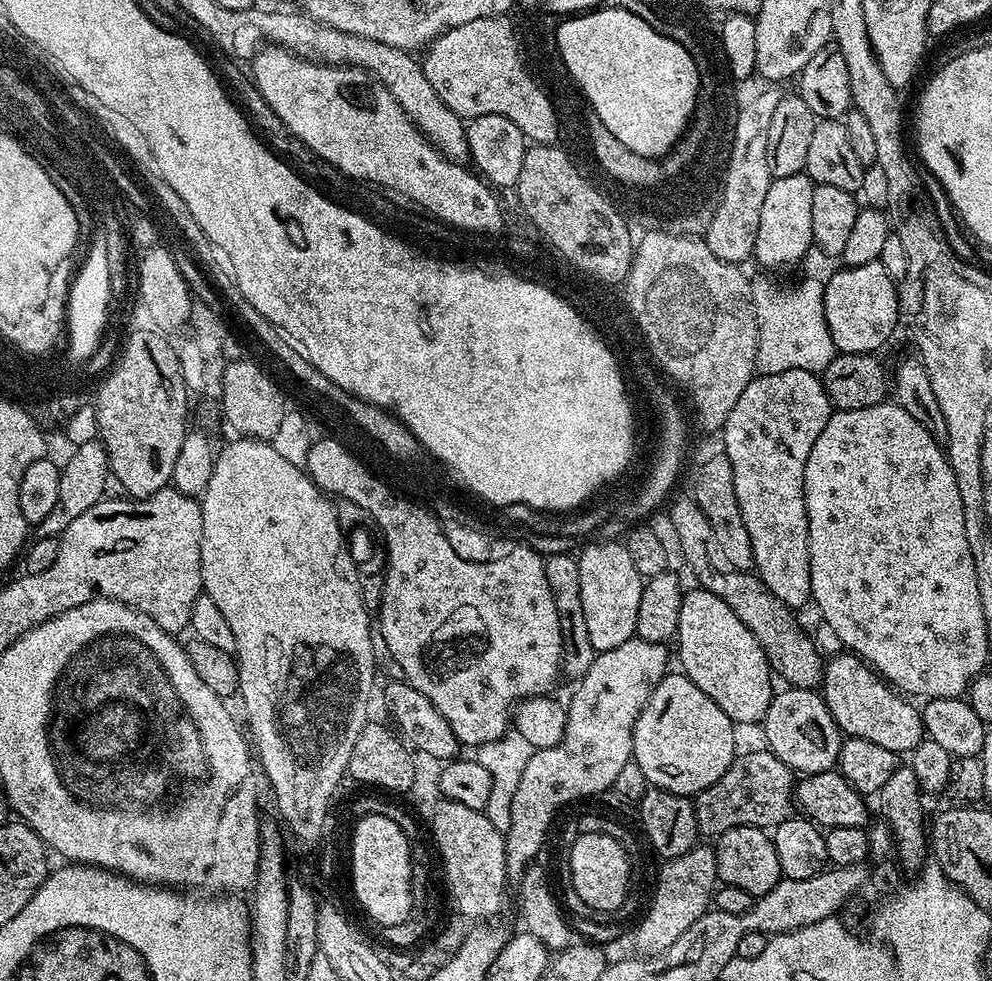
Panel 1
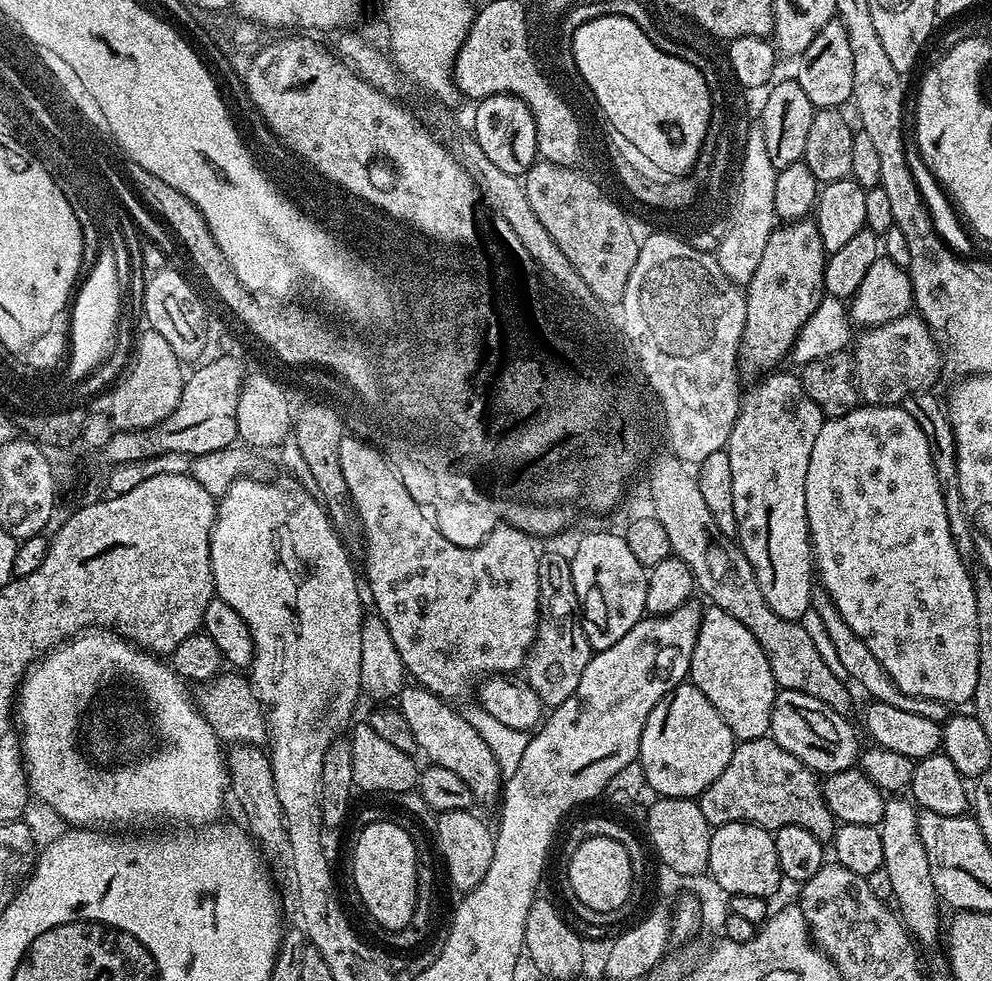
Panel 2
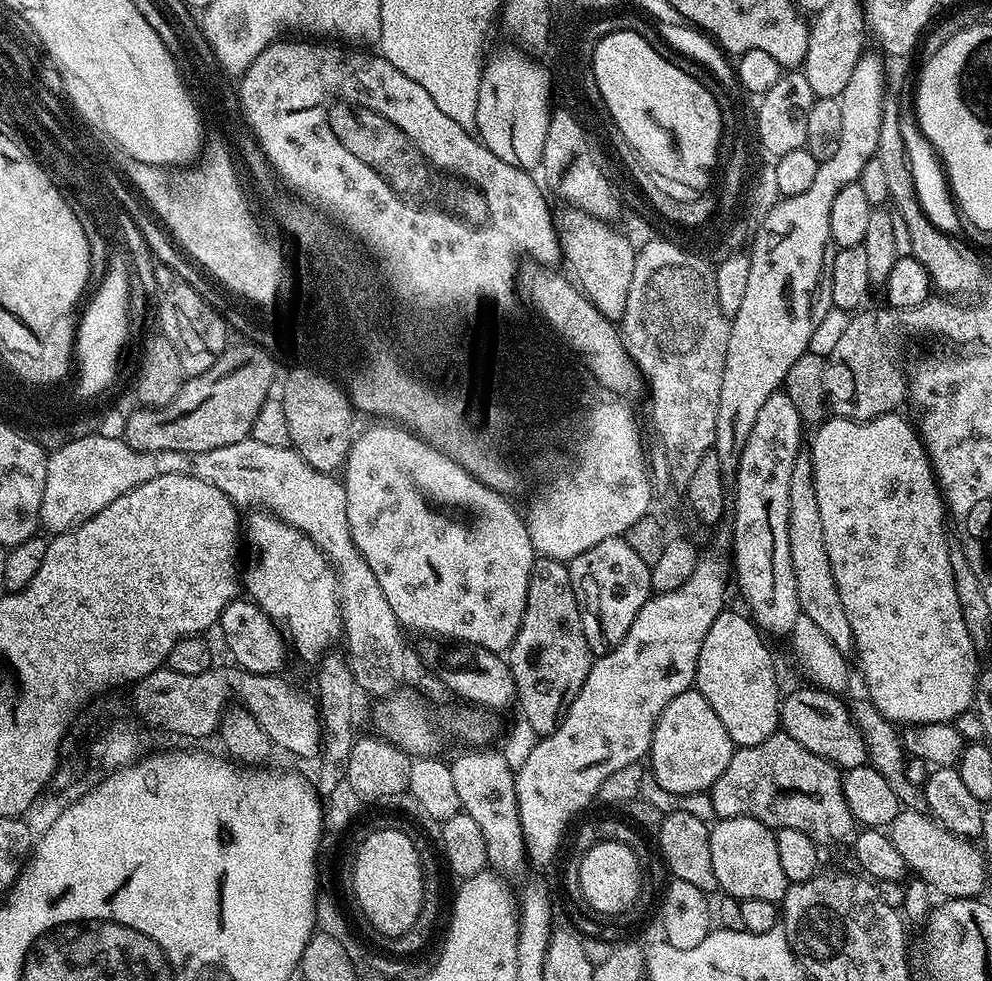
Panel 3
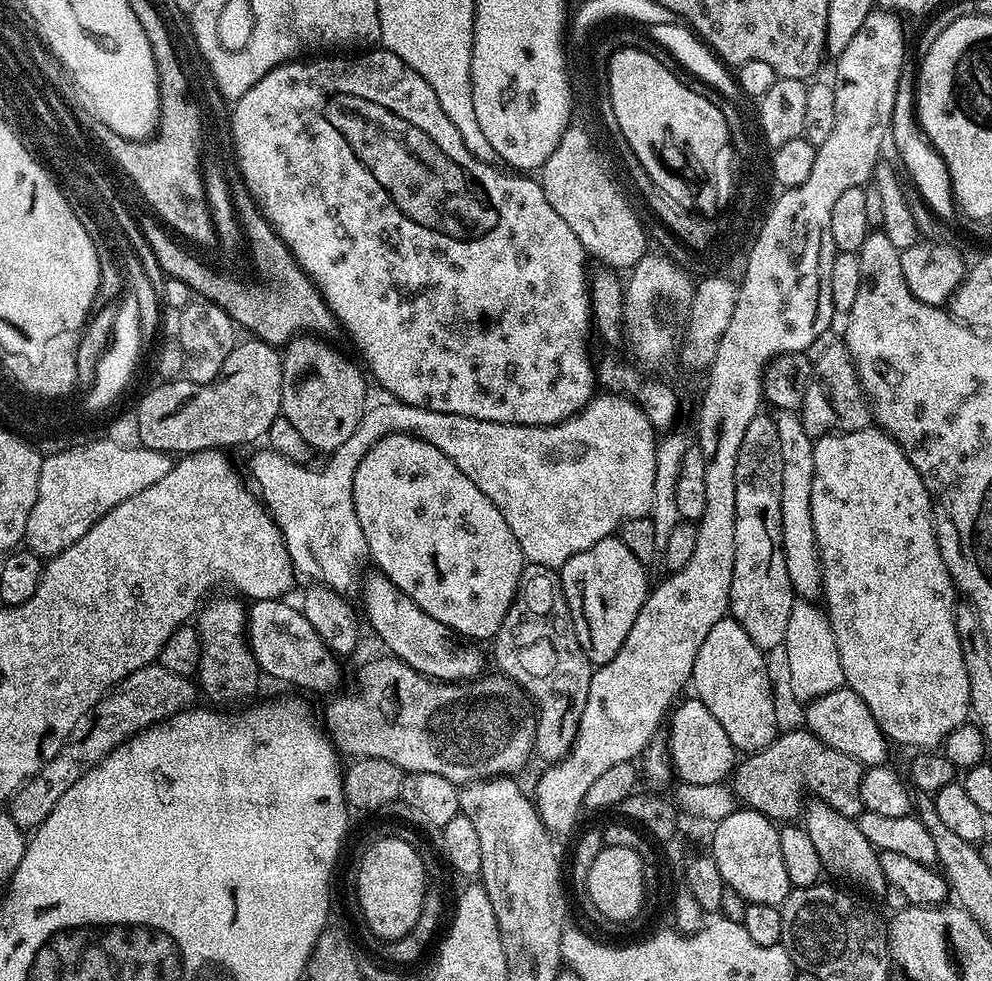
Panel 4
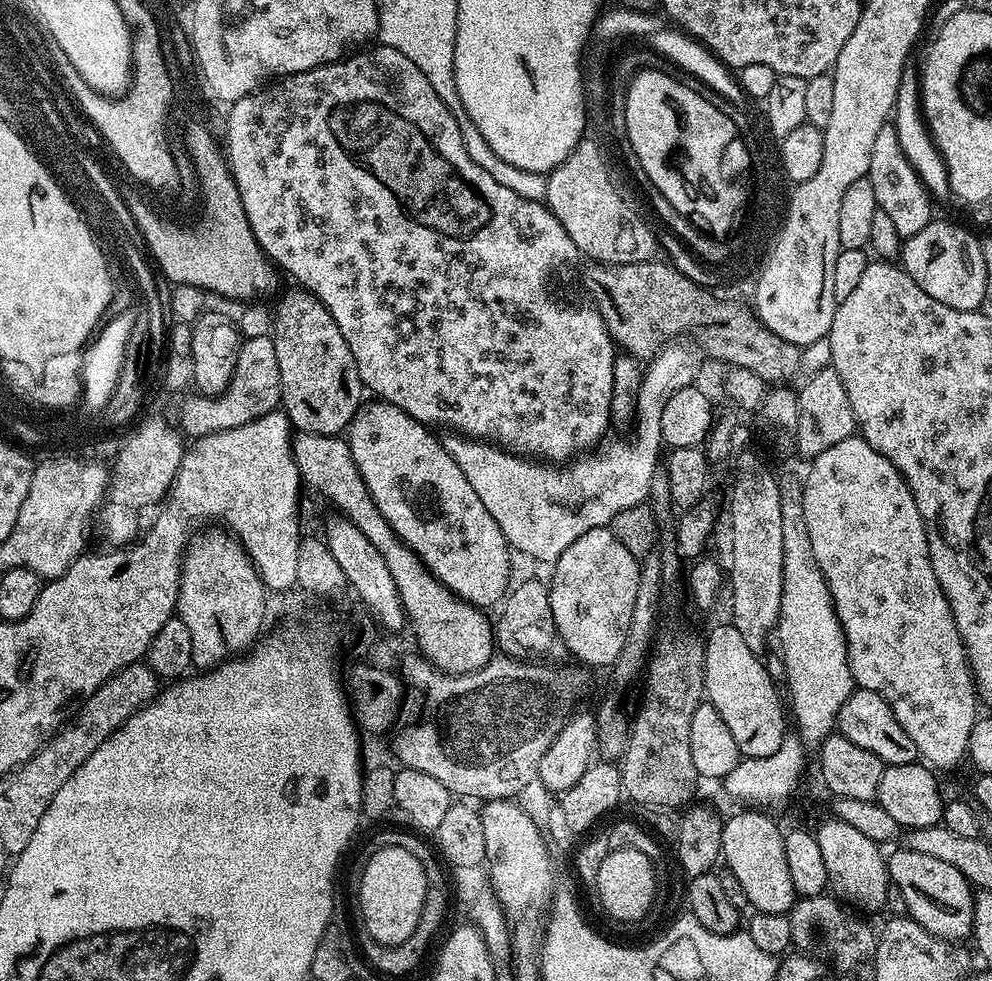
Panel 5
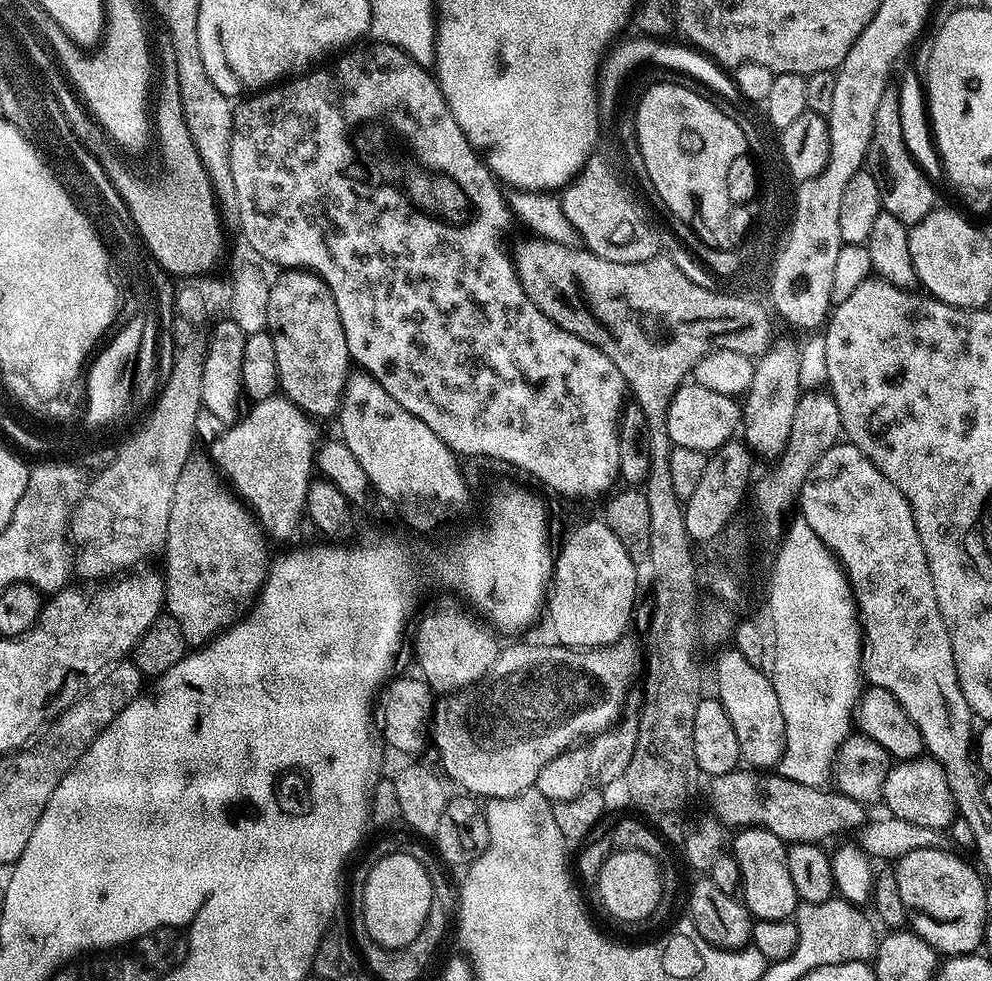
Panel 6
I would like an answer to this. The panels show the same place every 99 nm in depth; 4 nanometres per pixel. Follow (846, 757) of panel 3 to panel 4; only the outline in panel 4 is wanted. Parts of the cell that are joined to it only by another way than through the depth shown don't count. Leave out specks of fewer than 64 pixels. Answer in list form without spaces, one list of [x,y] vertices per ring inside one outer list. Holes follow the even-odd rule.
[[[845,686],[825,696],[817,696],[807,708],[808,713],[804,716],[807,731],[813,732],[823,744],[842,750],[842,754],[850,754],[850,758],[865,766],[880,766],[887,761],[884,759],[888,756],[890,741],[870,712],[870,706],[866,706],[852,688]]]

